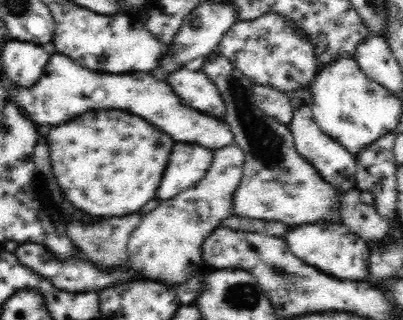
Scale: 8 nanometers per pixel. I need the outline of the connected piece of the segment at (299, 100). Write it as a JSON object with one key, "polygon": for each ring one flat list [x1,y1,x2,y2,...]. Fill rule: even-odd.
{"polygon":[[295,89,291,92,286,92,286,95,290,98,292,107,294,108,293,118,288,123,288,128,294,139,296,152,317,171,317,174,326,183,334,185,333,188,339,191,339,195,346,195,348,189,357,187,355,178,356,156,348,149,345,149,344,145,341,145,338,141,334,141,330,135,320,128,320,124,316,123,311,108,312,94,309,89]]}

